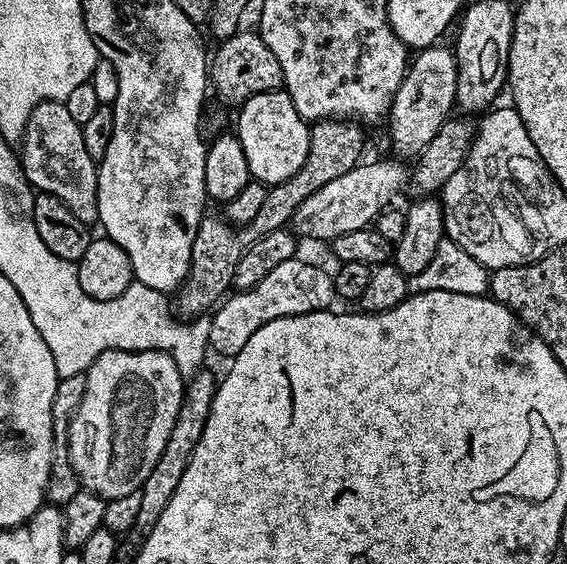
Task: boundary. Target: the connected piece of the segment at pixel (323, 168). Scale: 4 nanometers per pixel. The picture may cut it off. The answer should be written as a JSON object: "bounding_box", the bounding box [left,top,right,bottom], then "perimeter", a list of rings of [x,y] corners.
{"bounding_box":[175,118,366,318],"perimeter":[[[330,118],[316,121],[309,130],[309,149],[303,166],[299,166],[299,170],[295,170],[291,178],[269,188],[267,199],[264,200],[259,214],[255,214],[255,218],[237,227],[220,215],[217,215],[218,217],[213,214],[205,215],[195,234],[189,273],[175,296],[176,311],[185,318],[206,315],[233,288],[235,266],[239,266],[239,258],[257,239],[263,234],[271,234],[271,230],[286,227],[301,202],[322,189],[327,182],[342,177],[347,171],[362,163],[361,151],[365,148],[364,130],[366,131],[353,118]]]}

